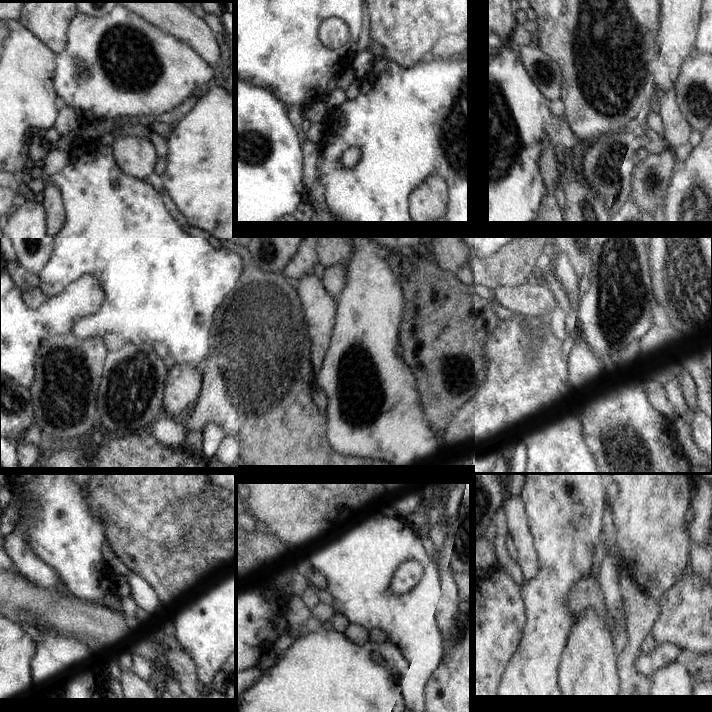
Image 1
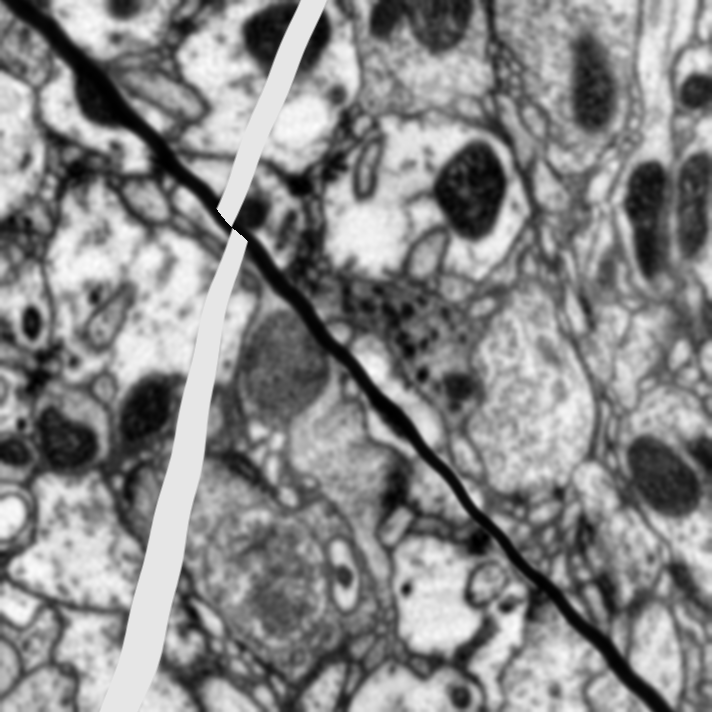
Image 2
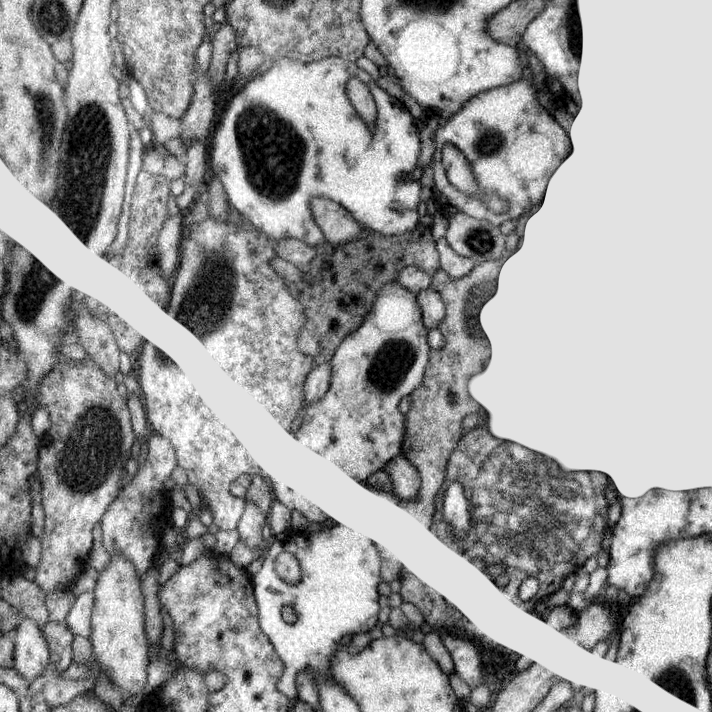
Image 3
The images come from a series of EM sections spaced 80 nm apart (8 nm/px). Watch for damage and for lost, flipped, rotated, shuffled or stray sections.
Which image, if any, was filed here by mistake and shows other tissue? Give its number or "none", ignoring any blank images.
none

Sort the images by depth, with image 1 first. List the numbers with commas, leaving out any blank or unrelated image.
1, 2, 3

